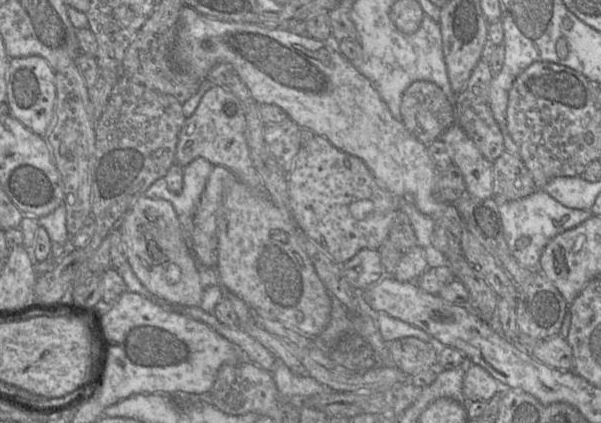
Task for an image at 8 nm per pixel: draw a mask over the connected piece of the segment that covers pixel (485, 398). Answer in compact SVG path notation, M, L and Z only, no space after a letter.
M471 363L464 375L462 391L468 401L488 402L497 392L500 393L502 384L495 380L485 369Z

